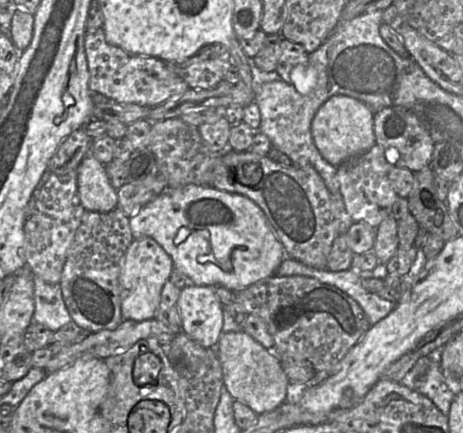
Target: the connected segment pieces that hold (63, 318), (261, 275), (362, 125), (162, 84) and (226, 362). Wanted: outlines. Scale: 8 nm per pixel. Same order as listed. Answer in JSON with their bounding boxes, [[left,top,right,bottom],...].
[[32,276,73,332],[129,186,287,291],[311,95,376,167],[84,27,190,108],[217,332,290,415]]

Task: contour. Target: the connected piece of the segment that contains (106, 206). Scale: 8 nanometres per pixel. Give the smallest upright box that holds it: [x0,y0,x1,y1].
[77,154,118,212]

